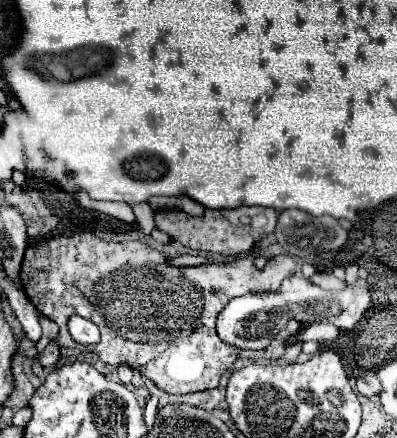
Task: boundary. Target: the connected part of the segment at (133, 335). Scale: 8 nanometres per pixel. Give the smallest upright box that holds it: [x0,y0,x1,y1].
[20,231,302,395]

